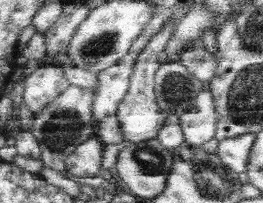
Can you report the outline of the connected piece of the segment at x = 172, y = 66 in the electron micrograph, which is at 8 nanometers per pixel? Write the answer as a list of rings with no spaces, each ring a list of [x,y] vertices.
[[[179,60],[164,63],[155,76],[159,106],[177,117],[192,108],[194,99],[204,90],[202,86],[202,81]]]

